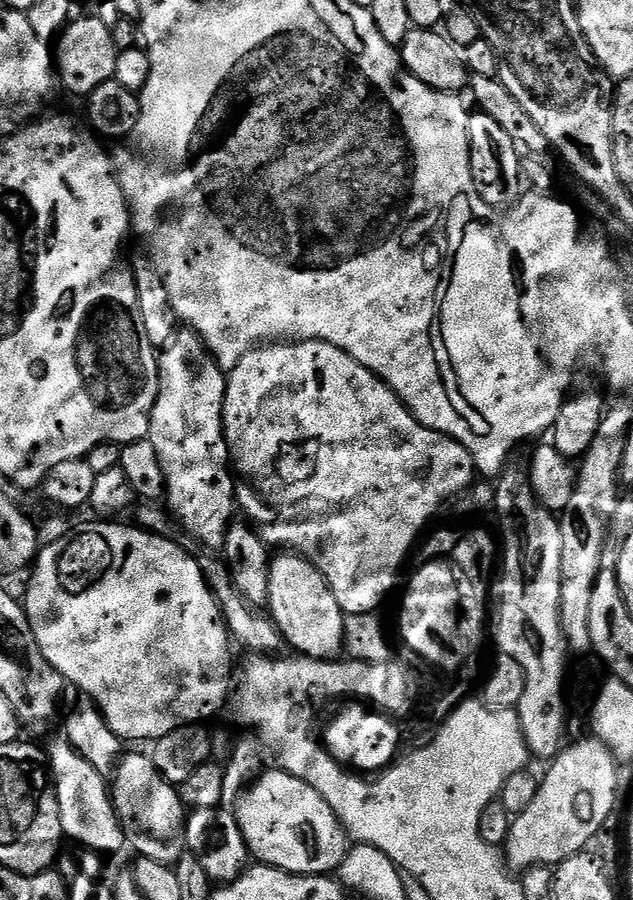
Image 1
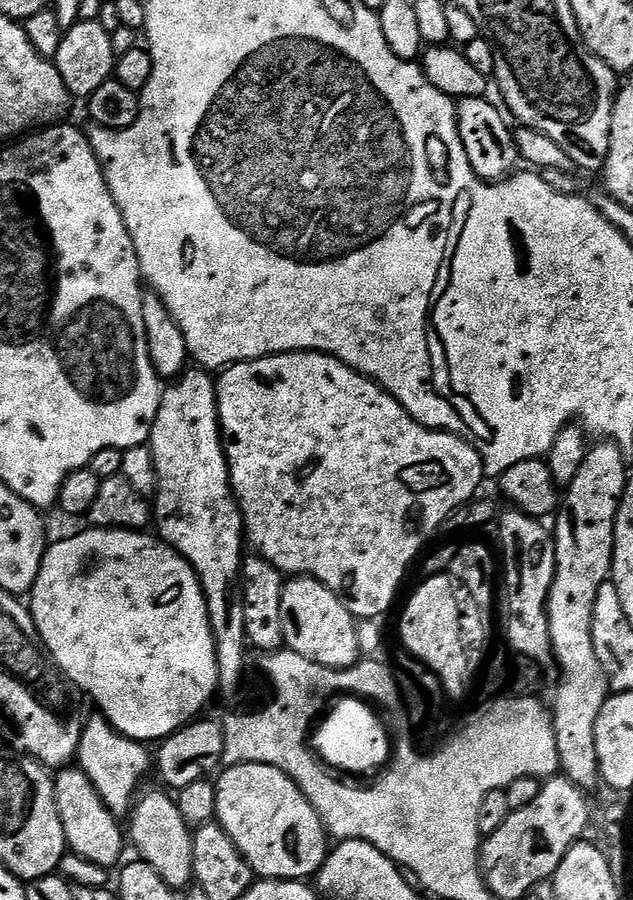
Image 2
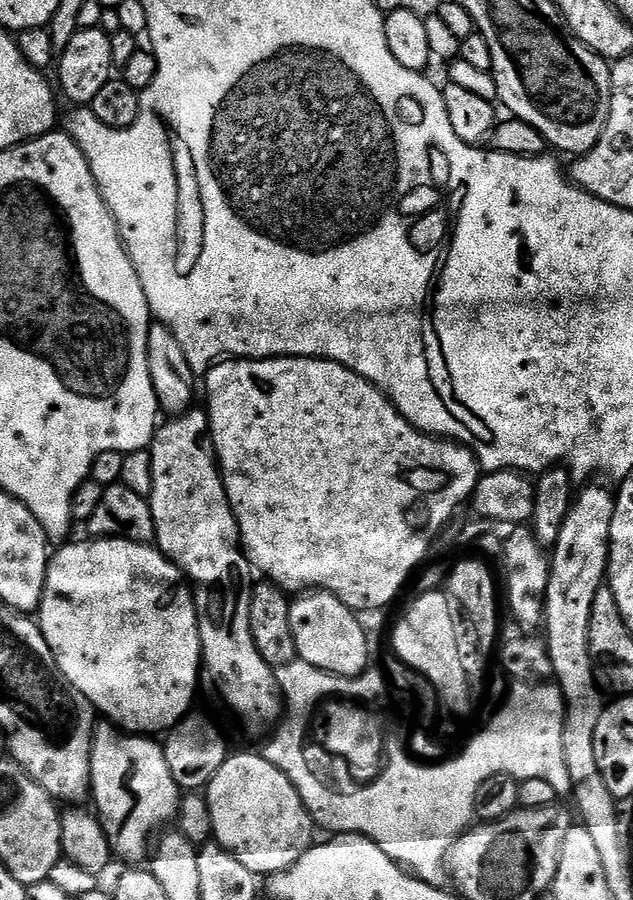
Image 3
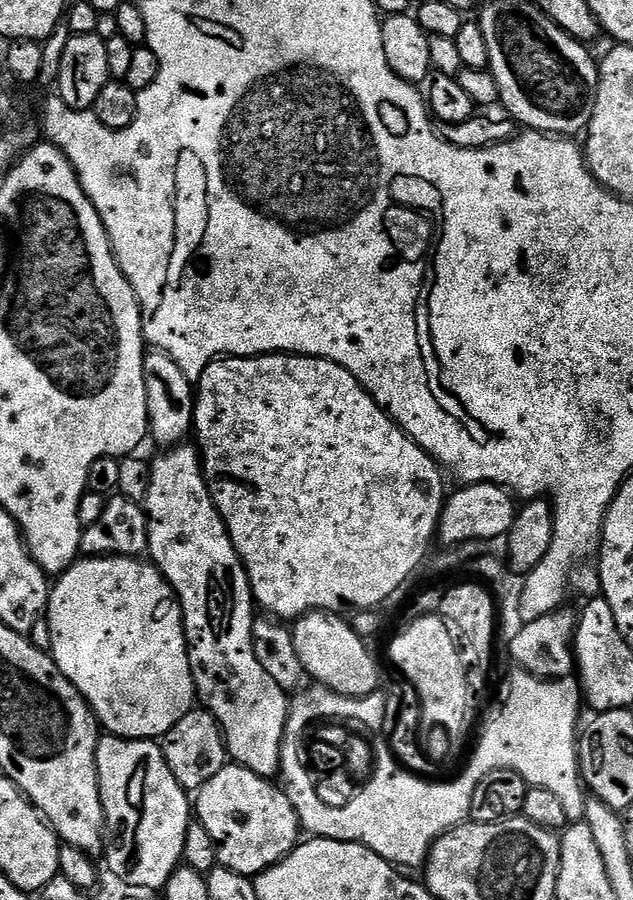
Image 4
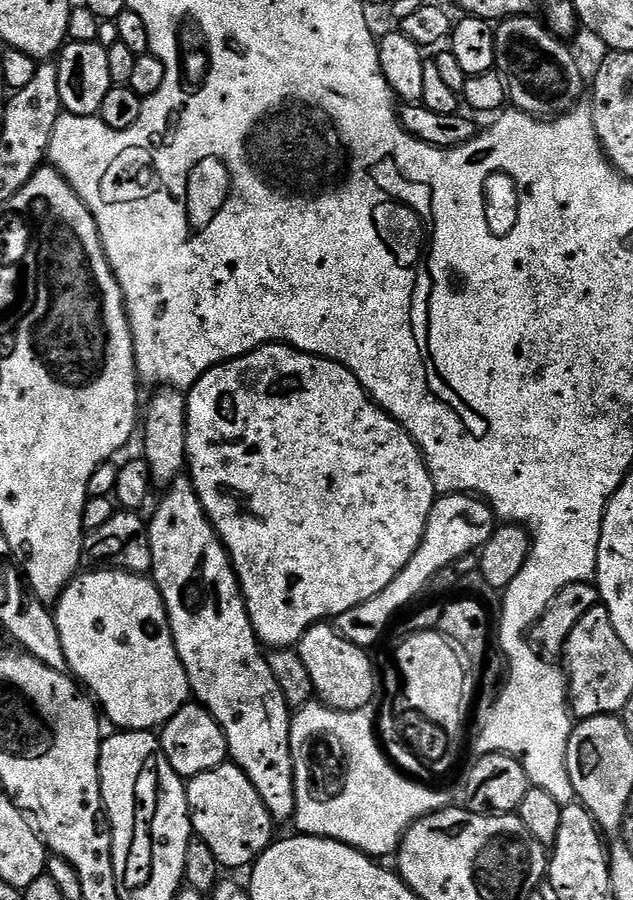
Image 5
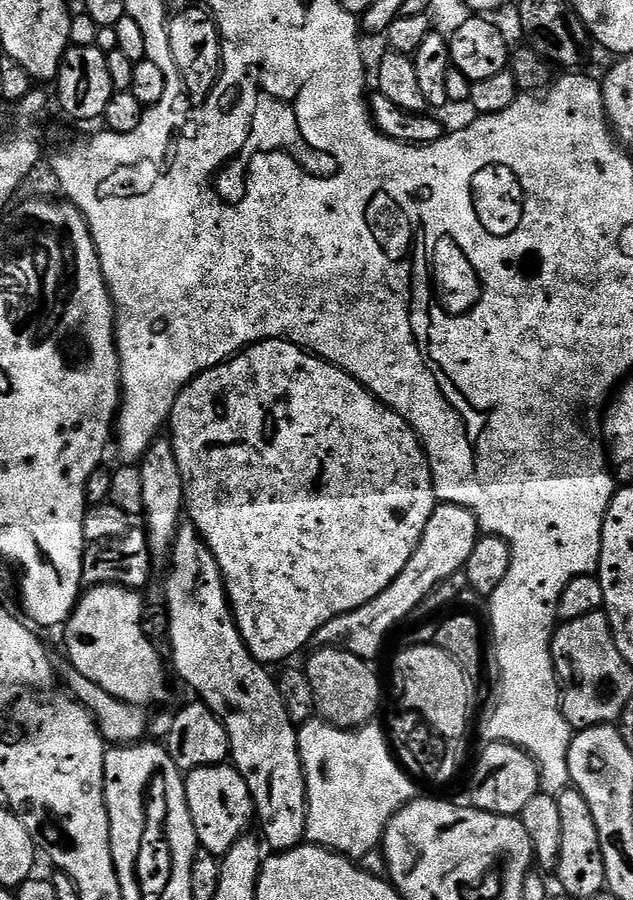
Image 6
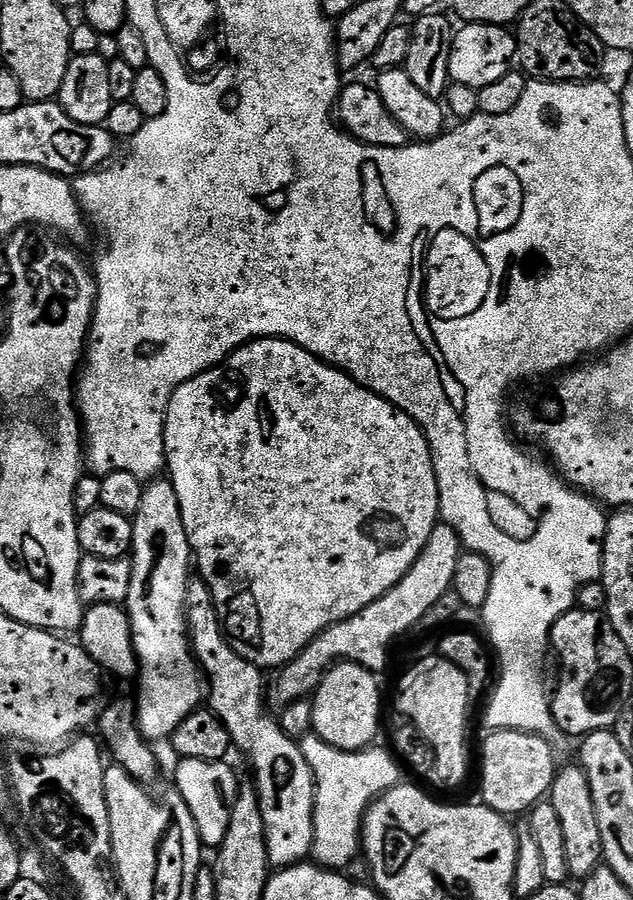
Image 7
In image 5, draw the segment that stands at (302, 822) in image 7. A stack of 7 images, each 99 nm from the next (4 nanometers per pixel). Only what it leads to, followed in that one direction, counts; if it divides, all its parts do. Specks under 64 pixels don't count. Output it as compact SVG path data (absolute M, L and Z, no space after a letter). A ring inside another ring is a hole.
M178 478L165 492L168 493L161 498L152 520L150 516L147 521L152 555L150 579L156 583L164 599L168 625L172 627L178 658L188 675L191 695L222 726L231 763L239 766L246 778L250 778L254 790L258 790L262 802L266 802L266 810L273 821L291 821L296 814L296 771L288 741L292 729L288 703L286 698L282 698L282 690L278 690L274 674L270 674L268 657L252 628L244 595L240 592L240 580L232 569L232 560L209 522L191 479Z

